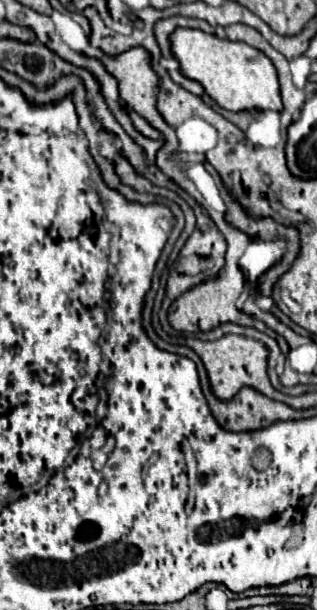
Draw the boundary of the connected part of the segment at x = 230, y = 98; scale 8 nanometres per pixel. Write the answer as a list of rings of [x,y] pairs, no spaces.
[[[176,27],[170,35],[170,47],[174,57],[180,63],[180,71],[184,77],[198,81],[206,95],[228,111],[244,111],[244,109],[272,109],[282,111],[278,75],[272,61],[258,49],[230,39],[218,39],[216,35],[208,35],[200,29],[182,29]]]

